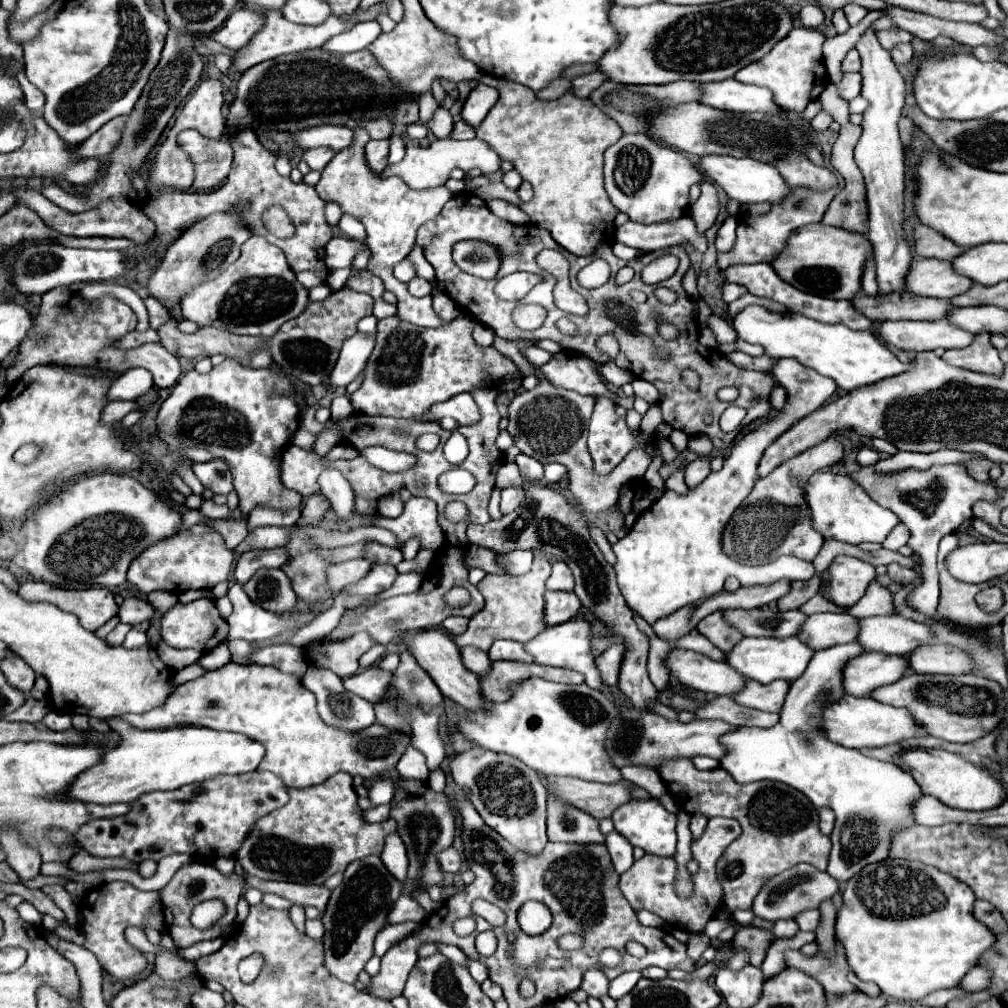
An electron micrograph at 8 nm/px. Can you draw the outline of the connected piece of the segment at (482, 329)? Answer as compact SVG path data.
M477 323L472 336L477 345L481 347L488 347L493 344L495 333L491 328L484 324Z

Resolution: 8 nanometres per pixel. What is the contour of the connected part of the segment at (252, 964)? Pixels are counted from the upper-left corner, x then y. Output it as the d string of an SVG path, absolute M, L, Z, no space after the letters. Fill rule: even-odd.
M249 956L239 964L239 972L241 972L241 980L243 982L253 982L257 978L257 974L261 972L261 956Z

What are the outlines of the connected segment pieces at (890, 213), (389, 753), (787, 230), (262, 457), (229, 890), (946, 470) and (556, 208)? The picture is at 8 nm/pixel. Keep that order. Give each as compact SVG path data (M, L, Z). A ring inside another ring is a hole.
M867 28L861 40L855 46L861 54L861 76L863 90L861 96L871 102L863 114L863 134L855 148L855 162L861 168L867 184L867 202L869 202L869 232L867 238L875 248L877 264L877 284L879 294L903 292L905 276L909 272L913 254L911 244L903 230L903 210L905 210L905 162L903 162L903 144L899 140L897 122L901 118L901 108L905 104L905 80L897 70L891 54L879 44L873 28Z
M235 662L177 686L161 708L145 714L123 714L121 720L141 730L191 724L253 736L253 740L261 740L267 750L261 770L281 776L281 780L293 788L321 784L337 772L373 780L375 776L383 776L383 772L393 770L411 744L409 732L397 732L377 722L359 732L345 732L329 726L317 714L313 692L301 684L297 674L281 672L275 666L243 666Z
M797 188L797 192L793 192L793 200L789 200L789 204L777 204L777 208L771 206L771 210L767 214L749 216L749 214L739 212L739 216L737 216L737 220L739 220L737 244L731 252L719 254L719 268L727 268L729 264L735 264L735 262L741 262L741 264L773 262L787 248L787 238L791 232L795 232L799 226L807 226L811 222L821 222L833 196L835 196L835 190L809 192L807 188Z
M229 358L213 366L209 374L199 374L197 370L183 374L171 396L161 404L157 426L163 442L187 460L227 460L243 516L249 516L257 506L289 510L301 506L303 500L301 494L285 490L281 484L283 450L291 444L301 414L291 394L293 382L279 366L251 370ZM181 434L185 434L187 440L181 440Z
M191 862L183 868L179 868L175 872L175 876L171 878L171 882L159 892L161 894L161 904L163 904L163 912L165 912L165 926L167 926L167 932L171 934L175 946L181 950L181 948L189 948L201 940L211 940L211 938L219 938L223 934L223 930L227 926L231 926L237 918L237 900L239 900L239 894L241 894L241 886L243 886L243 880L237 876L237 874L231 874L231 876L223 876L215 866L211 864L203 864L203 862ZM209 898L221 898L225 904L227 904L227 914L219 920L219 924L215 924L213 928L209 930L197 930L191 926L189 922L189 916L191 916L191 910L195 904L203 902L203 900L209 900Z
M935 464L927 470L905 468L891 474L881 474L875 466L861 466L851 478L869 494L877 504L889 508L899 516L899 520L909 528L911 538L909 546L915 550L919 558L919 574L921 584L909 596L911 606L927 616L937 616L939 604L939 572L937 572L937 546L939 540L947 534L953 534L965 520L973 518L973 504L979 500L993 502L997 500L997 488L993 482L975 480L965 464Z
M485 76L481 82L495 86L499 100L477 128L477 138L485 140L503 160L509 160L523 180L531 182L535 196L531 202L520 204L523 212L531 218L531 224L547 230L559 246L575 256L591 256L601 244L613 244L613 220L619 210L613 208L603 188L603 152L623 136L617 122L603 114L589 98L577 98L573 92L565 92L557 100L539 100L531 88L505 78Z

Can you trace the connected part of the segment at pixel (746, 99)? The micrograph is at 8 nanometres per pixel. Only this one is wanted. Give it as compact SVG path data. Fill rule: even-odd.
M735 78L701 84L703 88L703 104L709 104L719 110L731 112L761 112L761 114L781 114L785 112L781 106L775 104L773 92L761 86L747 86L737 82Z

